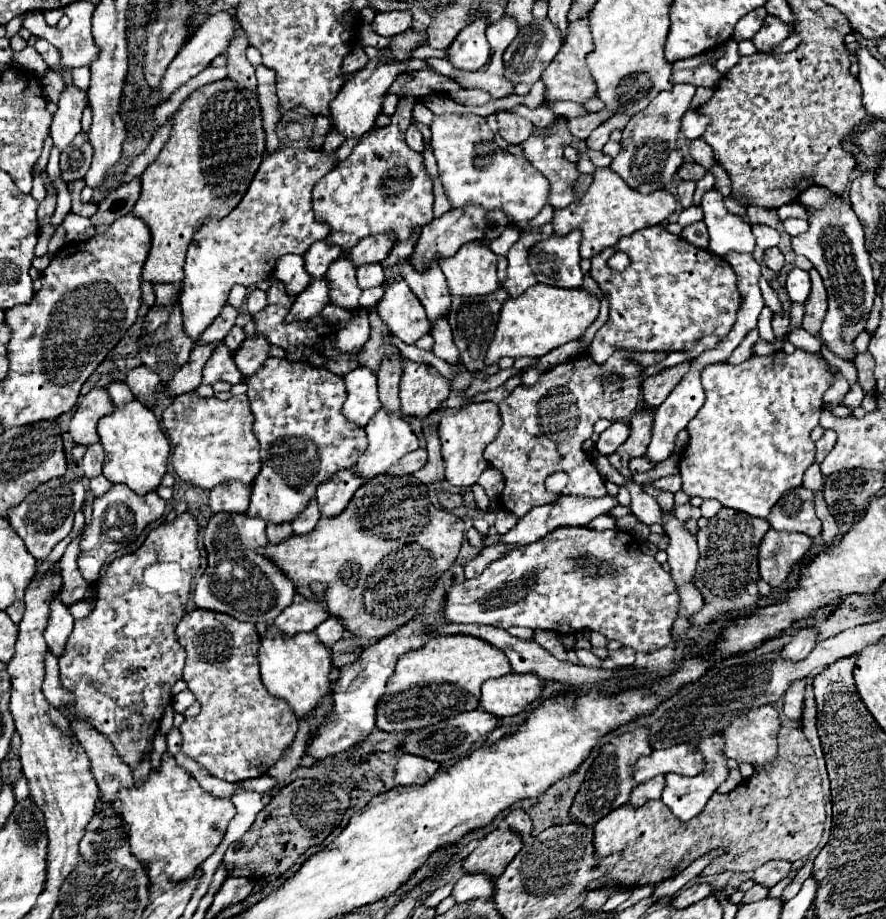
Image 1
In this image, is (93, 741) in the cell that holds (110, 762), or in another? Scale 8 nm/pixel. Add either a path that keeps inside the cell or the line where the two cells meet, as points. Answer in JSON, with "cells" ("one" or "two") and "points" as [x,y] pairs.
{"cells":"one","points":[[102,752]]}

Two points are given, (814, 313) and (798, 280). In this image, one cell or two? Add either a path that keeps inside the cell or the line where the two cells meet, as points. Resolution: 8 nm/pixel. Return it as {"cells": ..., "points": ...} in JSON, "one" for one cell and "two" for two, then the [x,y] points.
{"cells":"two","points":[[804,304],[806,303],[806,300],[809,298],[812,289],[809,272]]}

